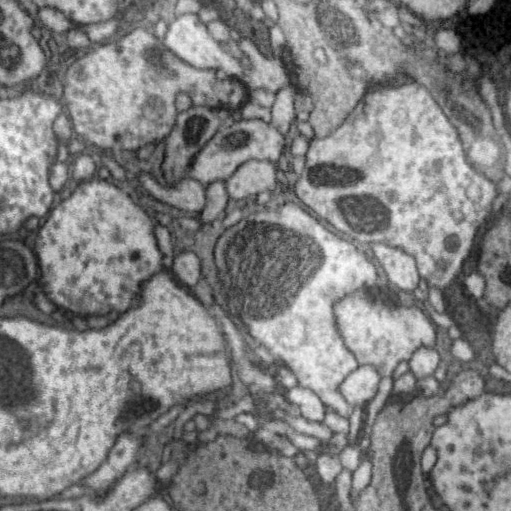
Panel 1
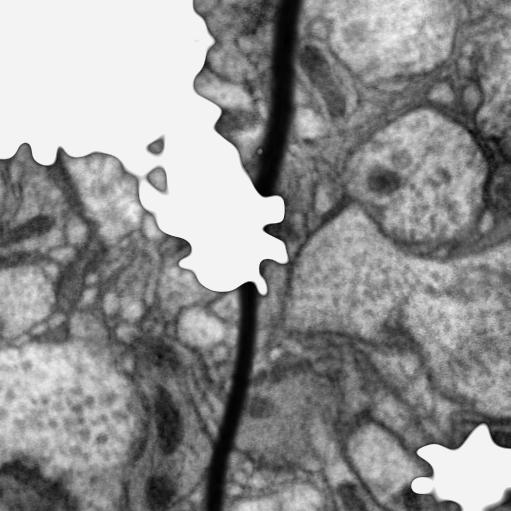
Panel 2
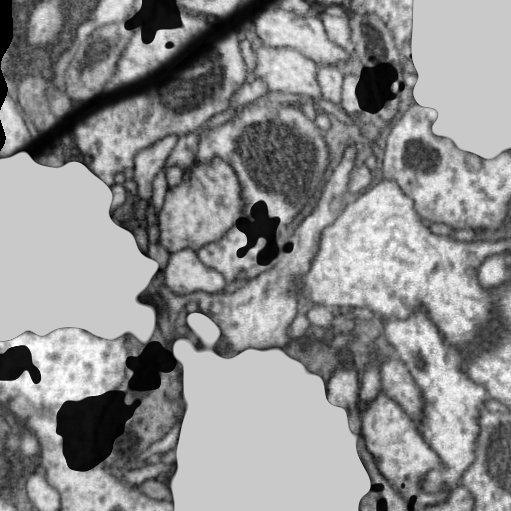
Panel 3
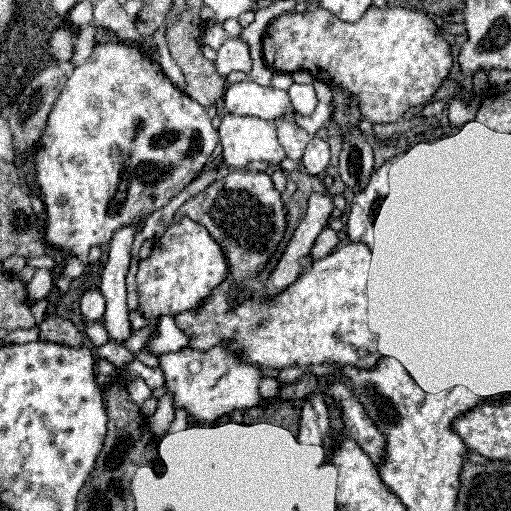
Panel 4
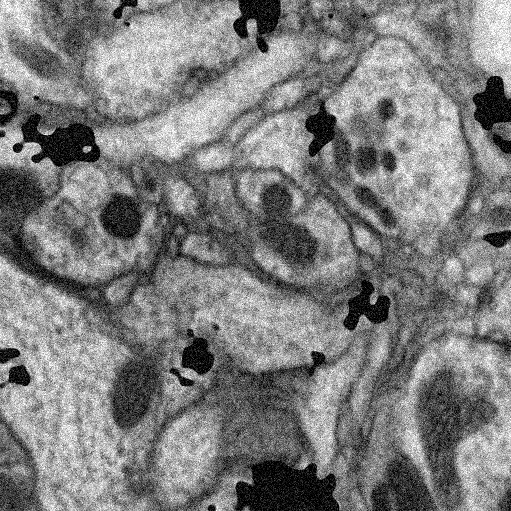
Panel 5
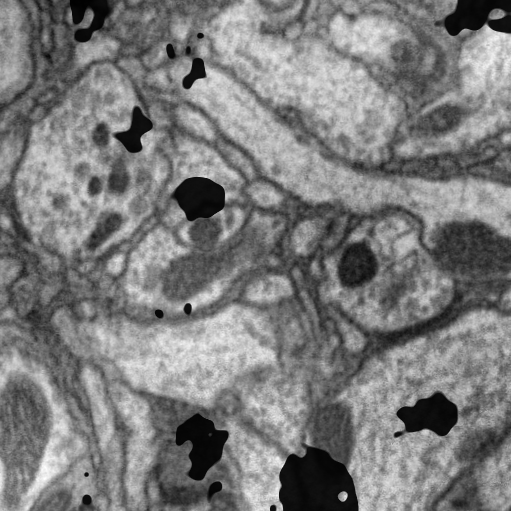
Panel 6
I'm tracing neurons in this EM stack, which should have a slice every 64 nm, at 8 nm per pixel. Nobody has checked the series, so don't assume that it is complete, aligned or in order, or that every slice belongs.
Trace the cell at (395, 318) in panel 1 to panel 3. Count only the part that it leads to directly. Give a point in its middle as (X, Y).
(199, 213)

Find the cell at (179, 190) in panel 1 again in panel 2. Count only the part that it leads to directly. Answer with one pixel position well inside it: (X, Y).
(311, 125)

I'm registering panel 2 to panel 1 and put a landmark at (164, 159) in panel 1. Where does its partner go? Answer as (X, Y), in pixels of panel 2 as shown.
(346, 86)

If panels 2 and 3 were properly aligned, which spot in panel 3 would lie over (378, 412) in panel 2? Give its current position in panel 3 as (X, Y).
(396, 391)

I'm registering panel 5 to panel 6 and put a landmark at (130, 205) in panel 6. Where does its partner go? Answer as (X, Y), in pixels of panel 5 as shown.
(352, 177)

